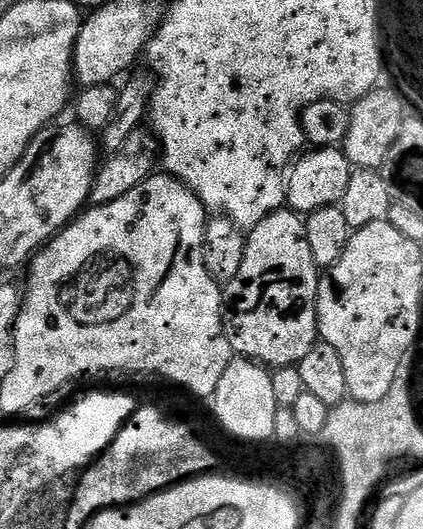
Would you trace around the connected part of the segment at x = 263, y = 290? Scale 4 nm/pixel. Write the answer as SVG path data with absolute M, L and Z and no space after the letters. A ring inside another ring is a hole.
M282 207L276 213L270 213L259 224L252 226L248 230L247 240L245 243L245 258L243 259L243 267L239 271L239 275L233 281L228 282L227 289L233 292L233 321L231 317L231 344L234 354L240 355L242 358L250 361L256 361L266 367L293 367L300 363L307 355L307 351L311 351L313 345L319 341L319 326L317 324L317 299L321 296L323 282L319 274L319 266L317 257L313 253L313 242L311 234L307 228L306 222L303 220L300 212L294 212L289 207Z

